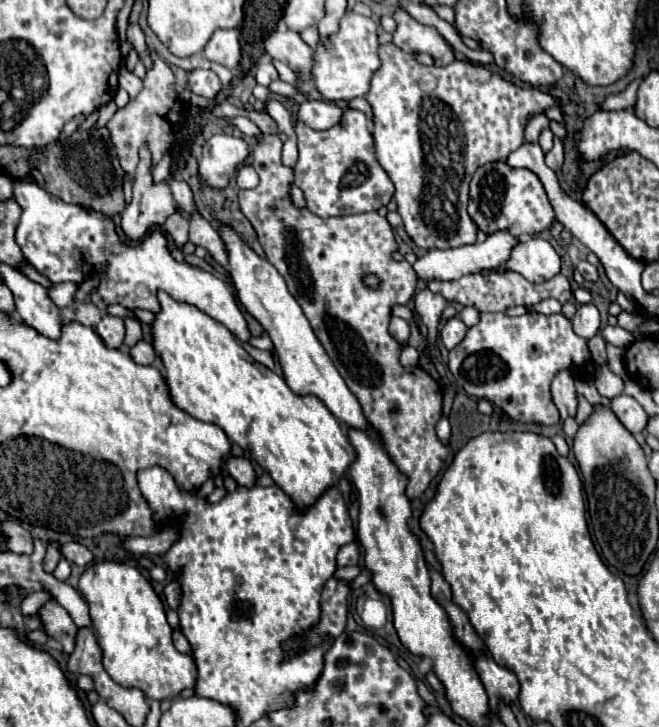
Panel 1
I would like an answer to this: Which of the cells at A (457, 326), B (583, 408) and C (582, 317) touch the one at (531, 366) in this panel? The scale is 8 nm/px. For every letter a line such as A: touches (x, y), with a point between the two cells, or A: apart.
A: touches (460, 341)
B: apart
C: touches (575, 332)

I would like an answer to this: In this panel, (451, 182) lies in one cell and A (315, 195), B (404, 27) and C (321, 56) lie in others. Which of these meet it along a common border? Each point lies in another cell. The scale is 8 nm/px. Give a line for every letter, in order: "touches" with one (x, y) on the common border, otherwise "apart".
A: touches (379, 162)
B: touches (401, 48)
C: touches (374, 71)

